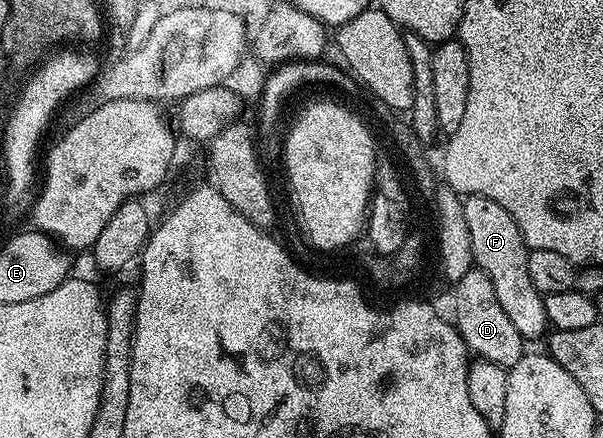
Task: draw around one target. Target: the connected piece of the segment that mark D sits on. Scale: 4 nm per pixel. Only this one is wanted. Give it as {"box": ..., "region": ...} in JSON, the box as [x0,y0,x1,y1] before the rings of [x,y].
{"box":[454,267,525,369],"region":[[[472,267],[465,278],[454,281],[455,288],[455,329],[461,334],[468,353],[472,357],[489,362],[497,362],[497,366],[510,369],[525,355],[525,341],[517,334],[512,320],[505,315],[501,302],[497,302],[497,290],[493,290],[493,282],[480,268]]]}

